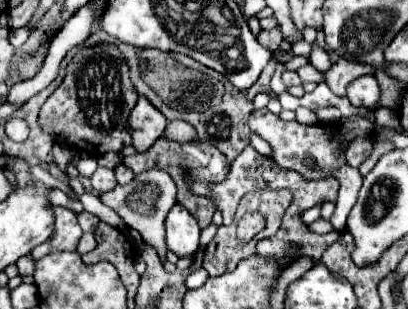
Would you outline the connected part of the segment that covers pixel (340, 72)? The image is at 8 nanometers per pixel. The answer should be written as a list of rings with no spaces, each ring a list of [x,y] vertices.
[[[341,58],[331,66],[329,72],[325,72],[325,82],[335,96],[345,96],[347,84],[365,74],[375,74],[375,68],[367,68],[367,64],[355,64],[355,60]]]

